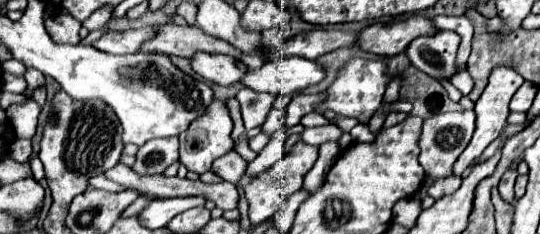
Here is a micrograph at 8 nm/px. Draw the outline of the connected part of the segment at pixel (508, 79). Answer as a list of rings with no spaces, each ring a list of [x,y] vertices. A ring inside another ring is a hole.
[[[499,65],[499,67],[493,69],[493,73],[491,73],[491,77],[489,77],[489,85],[487,85],[487,89],[483,91],[481,99],[475,103],[477,129],[475,129],[475,135],[473,135],[469,147],[461,153],[459,161],[455,163],[455,175],[461,175],[461,173],[463,173],[463,171],[465,171],[465,169],[467,169],[467,167],[469,167],[469,165],[471,165],[471,163],[473,163],[473,161],[485,151],[485,147],[501,135],[503,127],[507,125],[509,101],[511,101],[511,97],[515,95],[515,91],[517,91],[521,85],[523,85],[523,77],[519,77],[519,73],[515,71],[515,67],[511,67],[511,65]]]

